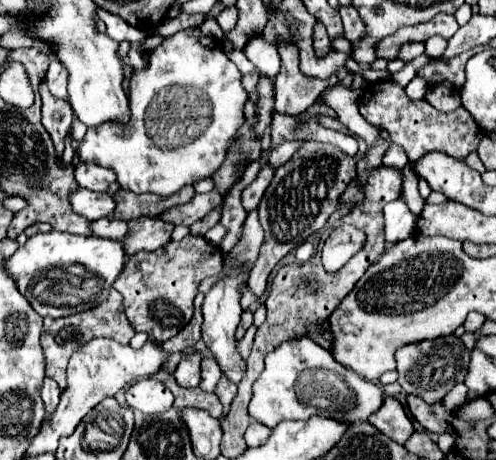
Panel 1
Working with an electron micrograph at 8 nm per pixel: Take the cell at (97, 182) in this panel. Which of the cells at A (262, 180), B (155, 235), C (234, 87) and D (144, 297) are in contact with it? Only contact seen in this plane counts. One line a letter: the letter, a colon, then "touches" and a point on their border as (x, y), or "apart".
A: apart
B: apart
C: touches (102, 166)
D: apart

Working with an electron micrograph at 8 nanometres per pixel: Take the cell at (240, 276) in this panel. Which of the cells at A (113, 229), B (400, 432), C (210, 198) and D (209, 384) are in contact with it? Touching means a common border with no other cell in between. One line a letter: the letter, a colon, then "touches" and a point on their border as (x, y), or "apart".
A: apart
B: apart
C: apart
D: touches (219, 366)

